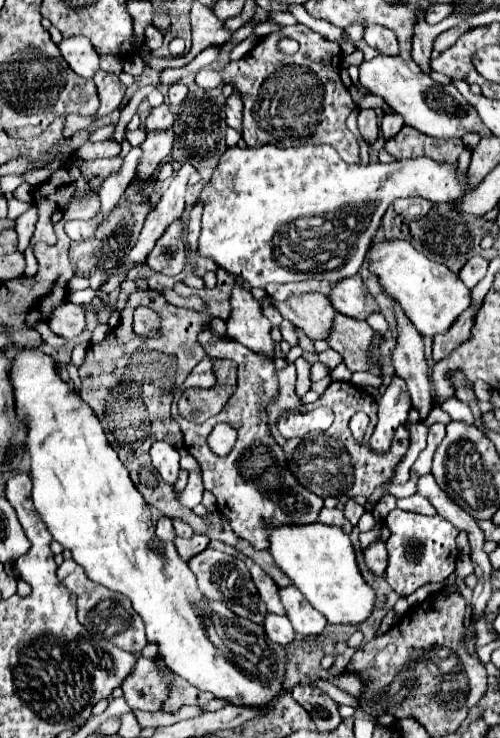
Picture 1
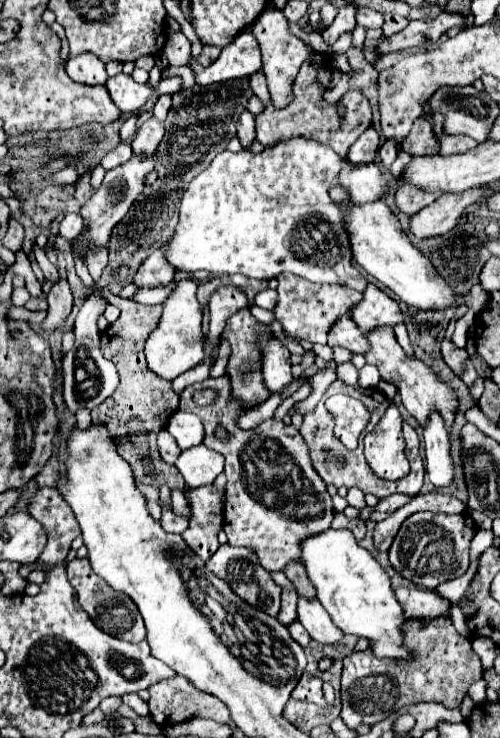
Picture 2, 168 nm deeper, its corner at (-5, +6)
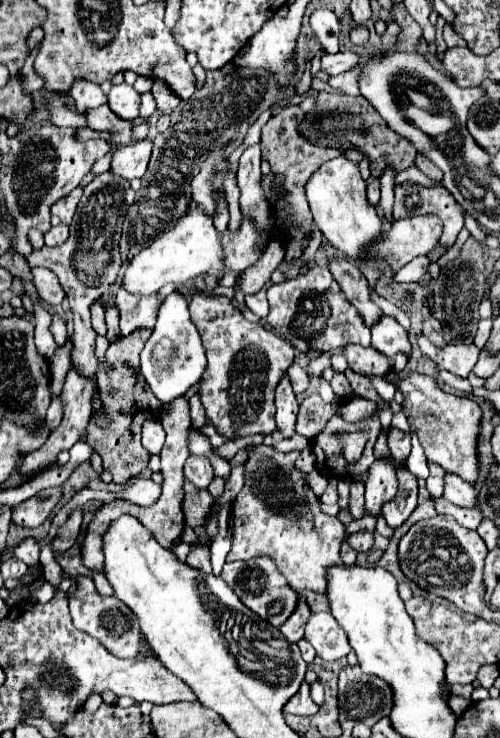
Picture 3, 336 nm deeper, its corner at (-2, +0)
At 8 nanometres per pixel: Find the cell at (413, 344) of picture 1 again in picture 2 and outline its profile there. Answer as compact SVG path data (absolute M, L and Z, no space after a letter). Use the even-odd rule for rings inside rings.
M433 414L427 428L423 430L423 442L425 442L425 470L433 486L445 488L453 484L455 468L449 448L449 436L445 424L441 422L441 418L437 418L437 414Z

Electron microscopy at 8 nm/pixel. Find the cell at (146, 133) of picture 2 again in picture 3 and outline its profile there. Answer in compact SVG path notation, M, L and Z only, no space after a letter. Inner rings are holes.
M148 138L122 148L112 158L112 172L126 180L142 178L150 160L150 152L152 152L152 140Z

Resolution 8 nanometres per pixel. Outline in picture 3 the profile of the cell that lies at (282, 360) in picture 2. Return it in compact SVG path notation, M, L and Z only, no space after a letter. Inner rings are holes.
M282 376L276 388L276 426L280 432L290 438L294 434L294 422L296 422L296 412L298 412L298 400L292 390L292 384L288 376Z

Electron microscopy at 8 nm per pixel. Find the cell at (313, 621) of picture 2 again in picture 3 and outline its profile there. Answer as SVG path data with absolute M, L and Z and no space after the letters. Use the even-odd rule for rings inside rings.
M330 612L310 614L310 620L306 622L304 638L314 646L320 658L330 662L340 660L342 656L348 656L348 652L352 650L344 630L336 624Z

